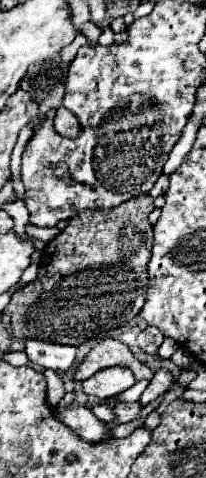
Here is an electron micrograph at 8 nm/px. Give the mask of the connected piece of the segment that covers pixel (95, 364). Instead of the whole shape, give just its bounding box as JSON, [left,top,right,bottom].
[73,339,153,381]

